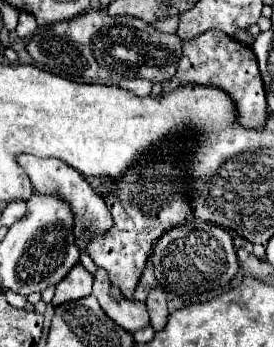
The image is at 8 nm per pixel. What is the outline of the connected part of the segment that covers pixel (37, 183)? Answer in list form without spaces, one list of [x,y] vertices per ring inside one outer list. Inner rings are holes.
[[[20,155],[18,157],[18,165],[26,171],[26,175],[30,177],[32,185],[36,191],[44,193],[44,195],[50,195],[50,193],[56,193],[60,195],[64,201],[70,203],[72,211],[74,211],[74,237],[76,237],[76,245],[80,247],[80,263],[84,265],[86,271],[90,271],[92,275],[96,273],[96,265],[94,261],[88,257],[86,253],[86,243],[94,237],[94,235],[102,235],[106,233],[110,227],[112,227],[112,217],[110,217],[110,211],[106,207],[106,203],[102,201],[102,195],[98,195],[88,183],[86,179],[74,171],[74,167],[70,167],[68,163],[62,163],[60,159],[40,159],[40,157],[34,157],[34,155]]]

